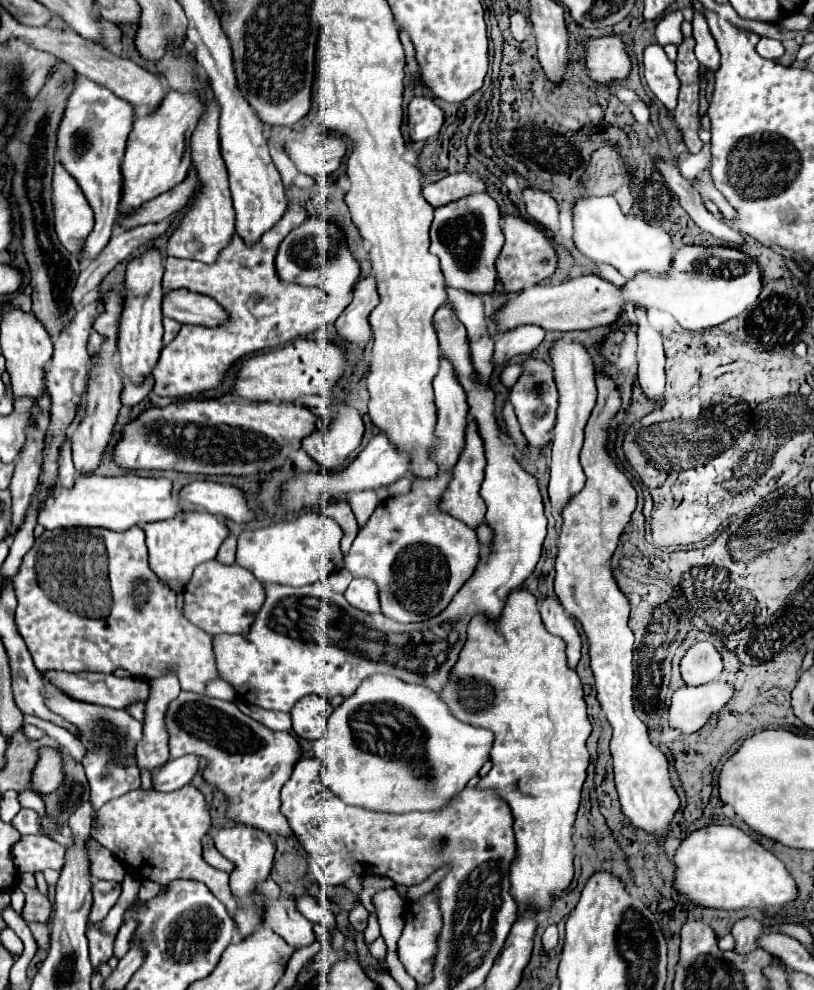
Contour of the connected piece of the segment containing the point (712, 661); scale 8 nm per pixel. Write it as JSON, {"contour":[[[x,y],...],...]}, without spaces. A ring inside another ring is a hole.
{"contour":[[[697,642],[681,658],[681,678],[687,686],[713,682],[723,670],[721,654],[711,642]]]}

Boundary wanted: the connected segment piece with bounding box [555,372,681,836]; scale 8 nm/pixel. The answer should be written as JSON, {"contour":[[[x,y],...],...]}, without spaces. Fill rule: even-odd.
{"contour":[[[597,372],[595,374],[595,384],[597,384],[597,406],[591,412],[591,418],[585,426],[585,442],[581,448],[581,466],[583,472],[587,476],[587,482],[583,486],[581,492],[573,494],[571,500],[567,502],[567,506],[563,508],[561,516],[563,516],[563,524],[561,524],[561,532],[559,532],[559,546],[557,546],[557,558],[555,558],[555,594],[559,596],[563,608],[573,614],[587,638],[589,638],[589,656],[591,656],[591,670],[595,674],[595,686],[597,686],[597,700],[613,728],[613,738],[611,738],[611,756],[613,756],[613,770],[615,770],[615,786],[619,792],[619,800],[621,800],[621,810],[623,814],[633,822],[633,826],[637,828],[645,828],[647,832],[655,832],[655,834],[667,834],[669,822],[673,818],[673,814],[679,808],[679,796],[671,786],[669,780],[669,762],[665,758],[665,754],[659,748],[653,748],[653,744],[649,742],[649,734],[647,734],[647,726],[635,716],[635,706],[633,706],[633,632],[627,626],[629,622],[629,600],[627,596],[619,590],[613,572],[611,572],[611,556],[615,552],[615,548],[621,542],[621,534],[625,530],[625,526],[631,520],[631,514],[637,506],[637,492],[631,486],[629,478],[617,468],[615,460],[611,458],[607,444],[609,444],[609,426],[613,422],[613,418],[617,416],[619,408],[621,408],[621,394],[619,388],[615,384],[615,380],[611,376],[607,376],[605,372]],[[611,500],[617,500],[615,506],[611,506]]]}

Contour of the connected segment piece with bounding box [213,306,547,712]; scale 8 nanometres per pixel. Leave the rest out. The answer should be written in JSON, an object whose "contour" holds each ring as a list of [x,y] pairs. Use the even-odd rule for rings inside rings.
{"contour":[[[447,306],[437,310],[435,328],[441,352],[455,366],[455,374],[467,392],[469,410],[475,416],[479,434],[485,442],[487,468],[479,494],[487,506],[485,520],[495,532],[491,554],[481,556],[475,574],[439,616],[417,624],[399,624],[383,614],[361,612],[349,606],[343,594],[329,590],[325,582],[301,588],[265,584],[265,602],[249,632],[213,636],[217,672],[235,688],[237,698],[243,702],[265,710],[289,712],[293,704],[307,694],[321,694],[329,700],[337,694],[349,696],[373,674],[391,674],[439,692],[465,644],[469,618],[481,612],[495,620],[497,614],[501,614],[507,594],[521,588],[525,578],[533,572],[541,556],[547,528],[537,480],[515,462],[509,450],[509,440],[501,436],[493,418],[493,392],[475,378],[469,362],[469,348],[465,344],[465,328],[453,314],[449,314]]]}

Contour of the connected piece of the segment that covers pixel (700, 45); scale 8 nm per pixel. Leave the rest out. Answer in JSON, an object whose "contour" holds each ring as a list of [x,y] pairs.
{"contour":[[[695,12],[693,14],[693,38],[695,38],[695,56],[697,60],[711,70],[717,70],[719,66],[719,50],[713,42],[713,36],[709,34],[709,26],[705,22],[705,18]]]}

